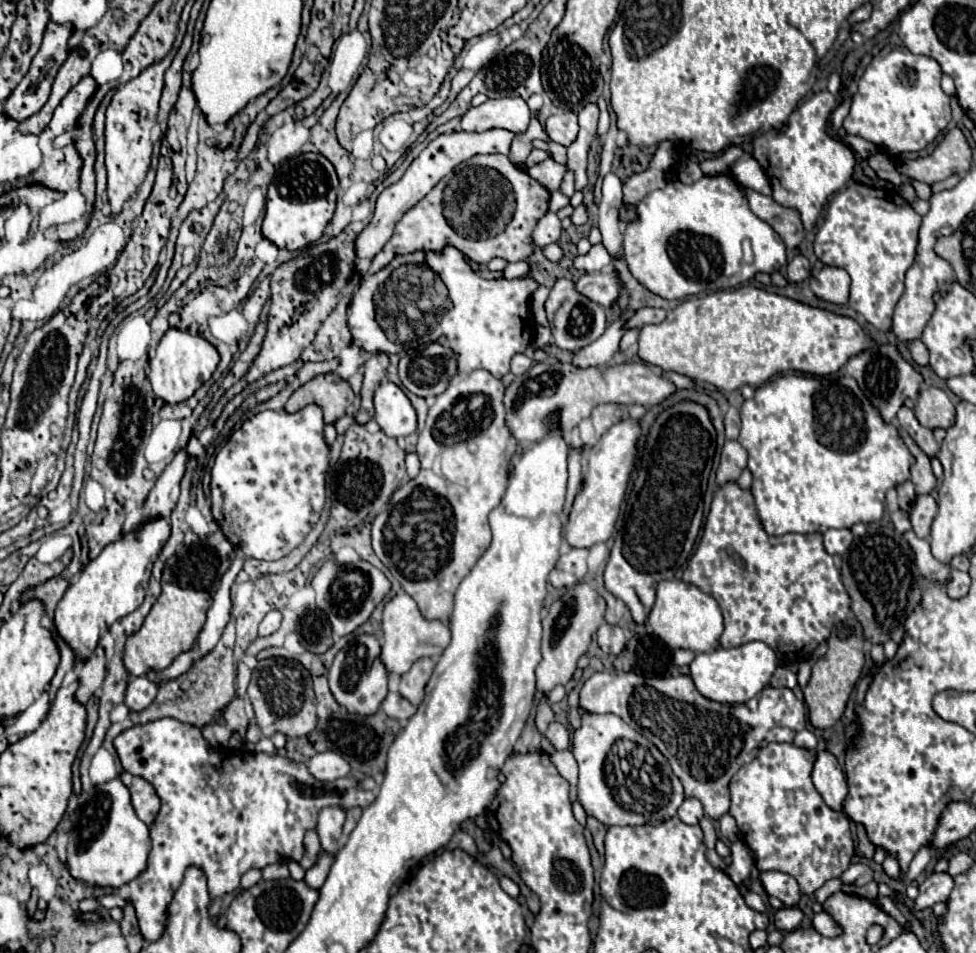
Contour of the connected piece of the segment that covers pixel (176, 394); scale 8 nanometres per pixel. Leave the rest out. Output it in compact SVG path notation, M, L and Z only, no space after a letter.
M170 328L162 336L154 358L150 360L150 376L148 376L148 380L152 384L152 392L154 392L156 398L162 398L168 404L184 402L212 376L218 362L220 362L218 350L208 340L204 340L200 334L192 336L188 332Z

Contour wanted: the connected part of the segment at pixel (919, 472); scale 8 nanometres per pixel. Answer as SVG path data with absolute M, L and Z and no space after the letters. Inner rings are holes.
M900 430L900 434L902 434L904 442L908 444L910 452L914 454L914 458L916 458L916 464L910 468L910 472L912 472L912 478L910 480L914 482L916 494L930 494L936 488L936 476L932 472L930 458L920 450L920 446L904 430Z

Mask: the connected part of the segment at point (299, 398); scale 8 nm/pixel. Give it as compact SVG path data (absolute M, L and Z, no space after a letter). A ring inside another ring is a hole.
M320 374L302 384L286 402L288 412L298 412L306 404L318 404L324 410L324 422L336 422L352 404L354 392L338 374Z

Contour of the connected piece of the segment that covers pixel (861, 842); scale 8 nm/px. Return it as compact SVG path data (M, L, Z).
M858 826L858 830L856 830L856 834L858 834L858 846L856 846L856 856L860 856L860 858L872 858L872 854L874 854L874 844L868 840L868 836L866 836L866 832L864 832L864 828L862 826Z

